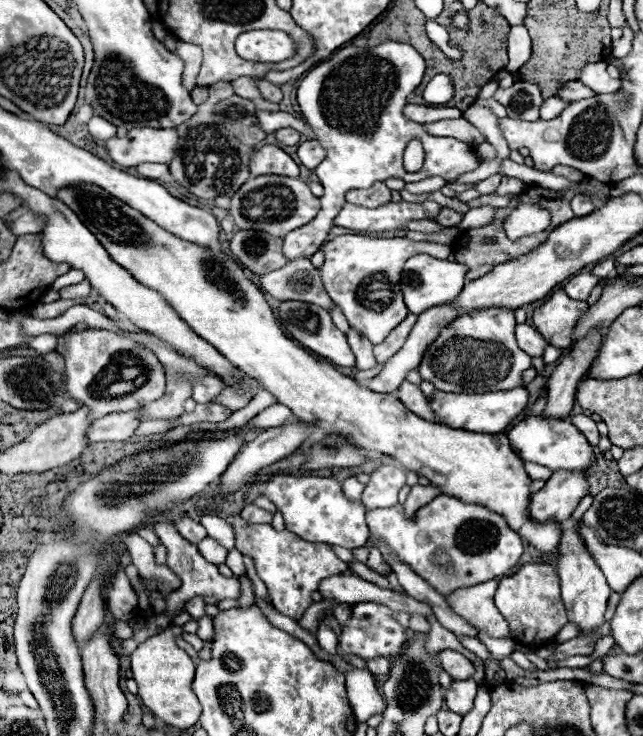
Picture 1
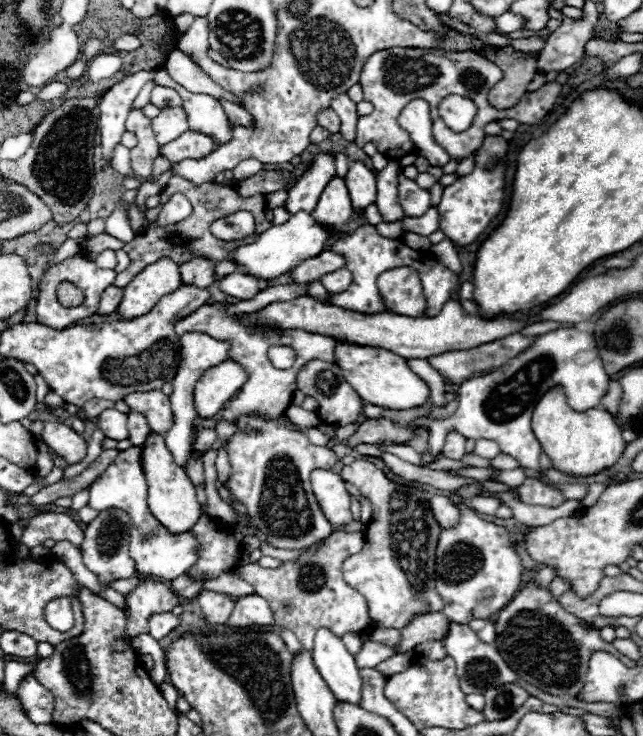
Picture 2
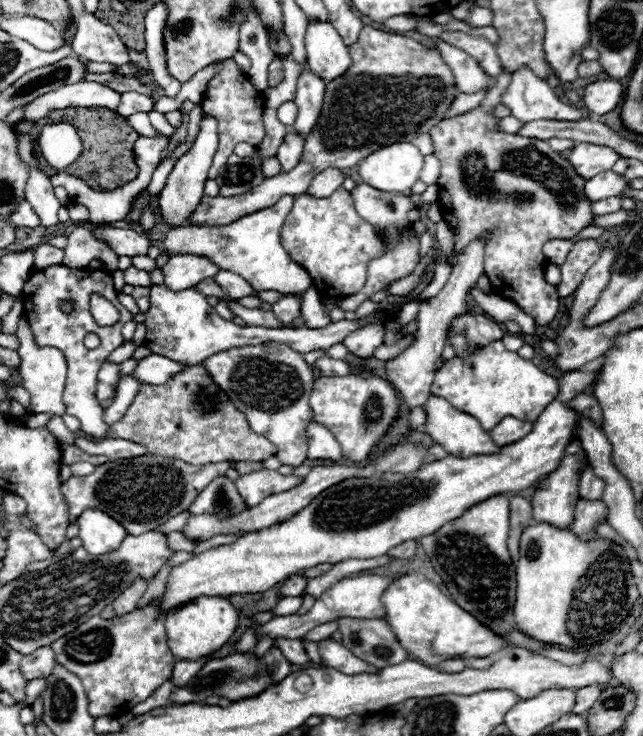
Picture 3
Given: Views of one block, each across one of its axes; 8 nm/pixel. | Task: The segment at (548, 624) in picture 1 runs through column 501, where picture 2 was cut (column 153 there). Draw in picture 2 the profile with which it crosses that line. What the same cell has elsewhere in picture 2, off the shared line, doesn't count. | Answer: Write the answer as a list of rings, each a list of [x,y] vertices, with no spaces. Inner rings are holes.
[[[142,578],[132,594],[126,596],[126,616],[128,616],[128,634],[136,636],[148,632],[148,620],[154,612],[168,612],[180,604],[180,598],[162,582],[152,578]]]

